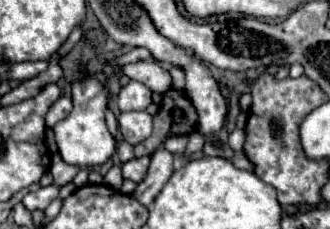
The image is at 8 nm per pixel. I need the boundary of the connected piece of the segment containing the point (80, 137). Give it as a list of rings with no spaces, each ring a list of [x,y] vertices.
[[[96,80],[76,82],[72,86],[72,102],[74,102],[74,108],[68,114],[68,118],[60,120],[54,126],[54,136],[56,136],[58,152],[60,152],[60,156],[62,156],[62,160],[66,164],[82,166],[82,168],[100,166],[116,150],[116,142],[112,138],[112,134],[108,132],[106,120],[104,120],[104,110],[108,106],[108,90],[100,82],[96,82]]]

